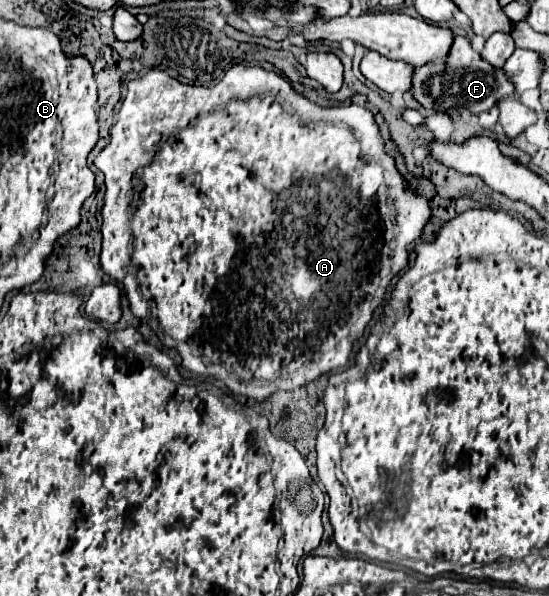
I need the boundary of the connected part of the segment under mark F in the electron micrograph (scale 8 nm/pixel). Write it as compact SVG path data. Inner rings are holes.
M466 36L454 38L450 56L444 66L446 68L424 68L422 66L414 70L414 78L412 78L414 98L428 110L436 110L444 114L462 114L462 112L480 114L484 110L490 110L502 98L508 98L514 94L514 86L510 86L506 72L482 60L482 56L476 50L472 50Z

